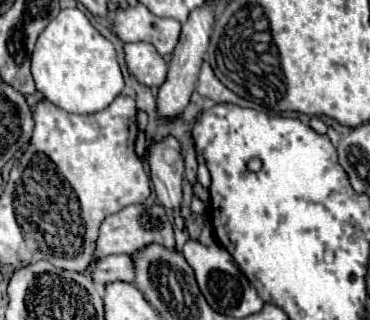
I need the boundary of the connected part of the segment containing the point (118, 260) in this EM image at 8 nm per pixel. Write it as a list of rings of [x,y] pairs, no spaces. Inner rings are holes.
[[[128,255],[102,257],[94,265],[90,265],[90,269],[86,269],[84,273],[86,275],[90,273],[90,279],[98,285],[106,285],[116,279],[134,281],[134,269],[132,269],[132,261]]]

